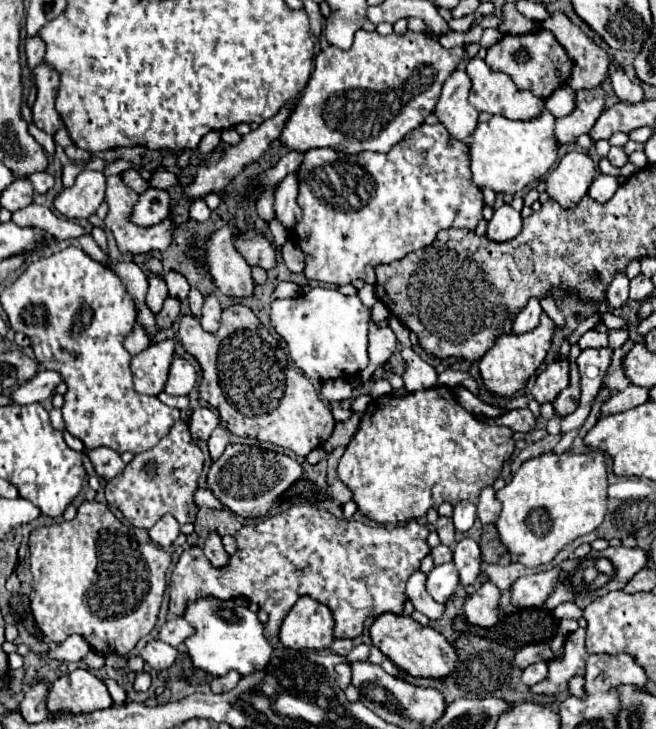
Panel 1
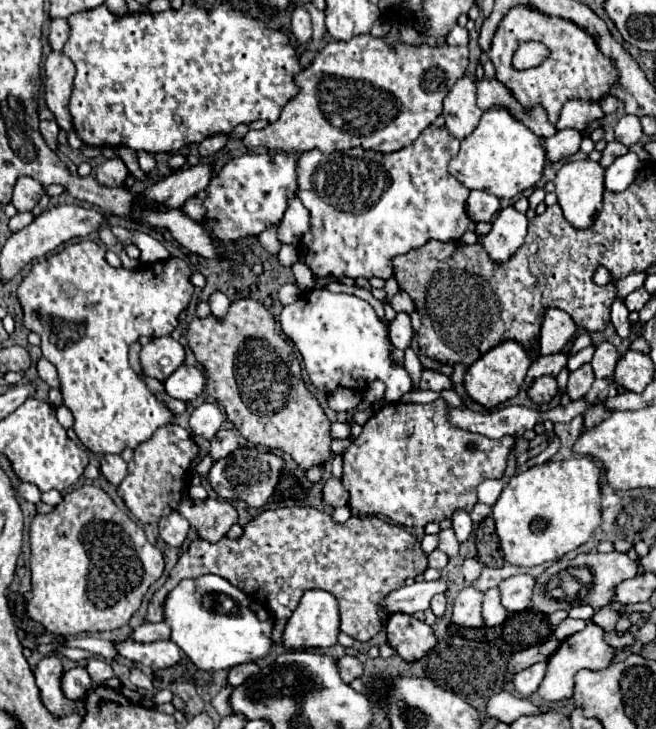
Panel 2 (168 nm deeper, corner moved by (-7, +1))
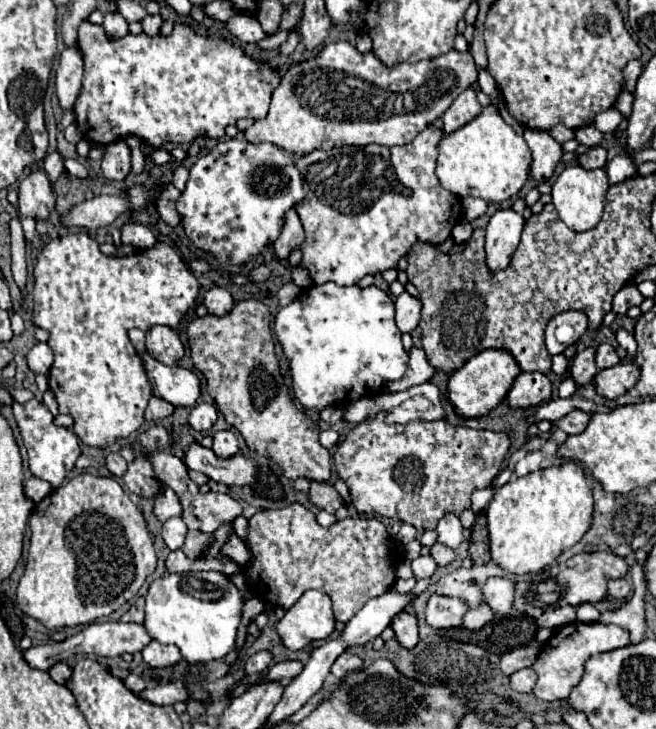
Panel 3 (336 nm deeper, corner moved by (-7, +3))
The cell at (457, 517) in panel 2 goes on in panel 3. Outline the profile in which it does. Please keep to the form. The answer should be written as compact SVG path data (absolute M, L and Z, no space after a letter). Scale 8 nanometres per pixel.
M446 514L436 526L436 534L438 534L436 542L446 544L448 548L458 548L464 540L462 532L464 532L464 528L462 528L460 520L454 514Z

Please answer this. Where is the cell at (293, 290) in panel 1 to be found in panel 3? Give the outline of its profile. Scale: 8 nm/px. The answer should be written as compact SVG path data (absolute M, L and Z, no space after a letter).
M290 282L290 284L284 284L280 290L278 290L278 300L280 300L280 306L288 306L290 302L294 302L300 294L300 288Z

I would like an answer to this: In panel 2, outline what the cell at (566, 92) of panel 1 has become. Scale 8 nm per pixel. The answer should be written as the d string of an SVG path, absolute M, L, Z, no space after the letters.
M568 100L560 112L556 128L576 128L582 134L590 134L594 128L602 126L602 120L604 114L600 110L600 102Z

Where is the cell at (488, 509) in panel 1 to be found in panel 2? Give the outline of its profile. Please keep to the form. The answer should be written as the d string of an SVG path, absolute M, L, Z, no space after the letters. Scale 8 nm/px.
M478 502L476 506L474 506L474 510L470 512L470 516L472 516L472 520L476 522L476 524L480 524L484 518L488 518L492 514L492 506L488 506L488 504L482 504L482 502Z

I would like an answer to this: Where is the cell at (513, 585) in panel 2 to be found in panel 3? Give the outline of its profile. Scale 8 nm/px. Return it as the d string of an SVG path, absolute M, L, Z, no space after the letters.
M488 578L482 586L484 602L498 614L508 614L514 600L514 582L508 578Z

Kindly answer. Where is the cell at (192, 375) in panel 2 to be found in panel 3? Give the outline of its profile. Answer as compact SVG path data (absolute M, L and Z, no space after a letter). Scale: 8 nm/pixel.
M148 352L140 354L148 372L148 378L152 382L154 378L154 394L172 406L184 406L192 408L200 396L200 380L194 372L180 368L180 366L166 366L158 360L154 360Z

